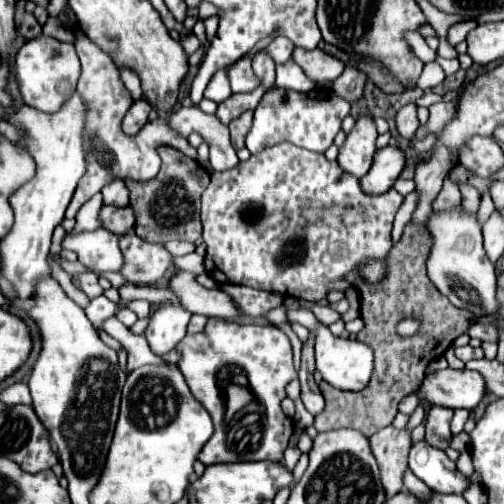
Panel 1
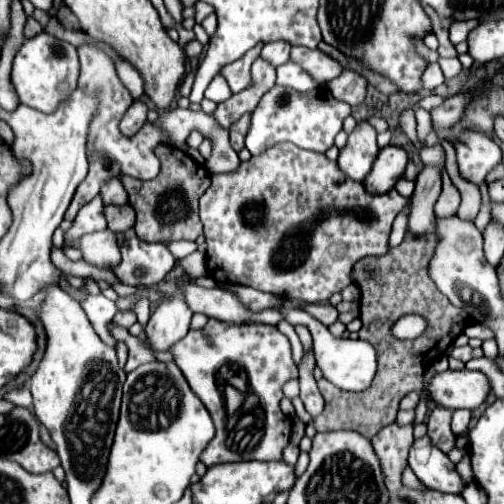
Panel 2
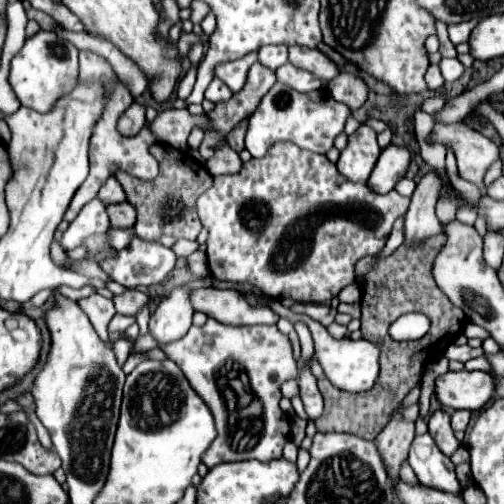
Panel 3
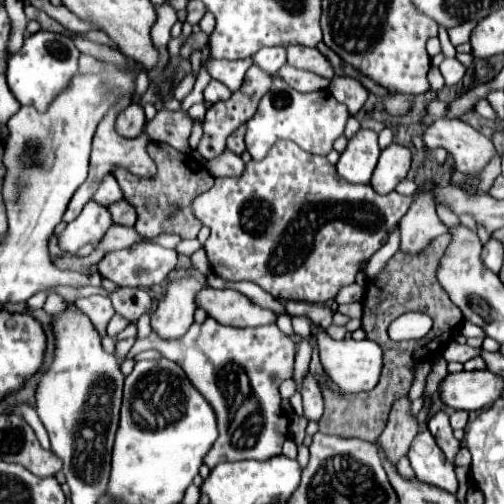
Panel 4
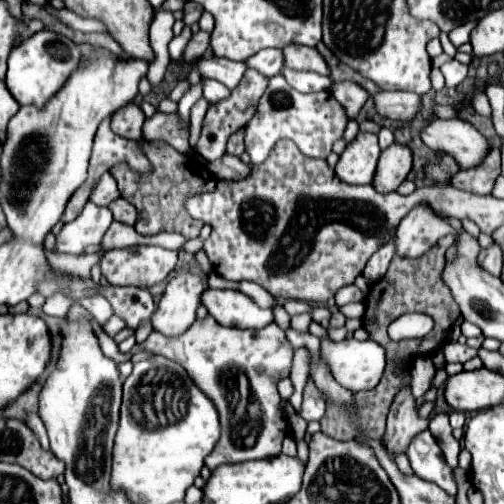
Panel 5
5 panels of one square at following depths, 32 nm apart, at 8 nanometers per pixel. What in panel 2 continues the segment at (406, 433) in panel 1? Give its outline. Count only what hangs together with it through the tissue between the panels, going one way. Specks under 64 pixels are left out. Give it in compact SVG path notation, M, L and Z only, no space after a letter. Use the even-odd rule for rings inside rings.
M396 422L388 424L384 430L378 432L378 436L372 438L372 446L376 448L376 454L380 456L380 464L384 468L386 484L392 494L400 492L400 474L408 460L408 450L414 440L414 426L406 424L400 426Z

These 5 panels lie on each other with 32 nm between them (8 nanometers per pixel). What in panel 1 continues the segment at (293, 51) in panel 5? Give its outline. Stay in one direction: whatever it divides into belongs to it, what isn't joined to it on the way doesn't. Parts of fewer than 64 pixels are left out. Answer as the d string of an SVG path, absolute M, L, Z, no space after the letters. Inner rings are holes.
M294 48L292 60L296 64L300 64L302 70L308 74L308 78L312 78L312 82L316 82L316 84L336 80L344 70L344 64L340 60L336 60L334 56L328 56L320 48L316 48L316 50Z

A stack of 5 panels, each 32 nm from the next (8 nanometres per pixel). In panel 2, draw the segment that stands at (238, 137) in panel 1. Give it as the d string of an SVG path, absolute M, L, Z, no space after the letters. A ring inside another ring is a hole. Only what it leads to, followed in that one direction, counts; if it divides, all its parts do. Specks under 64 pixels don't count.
M242 116L236 124L232 124L232 130L230 130L230 144L236 152L240 152L244 148L244 136L248 132L248 126L250 126L250 116Z

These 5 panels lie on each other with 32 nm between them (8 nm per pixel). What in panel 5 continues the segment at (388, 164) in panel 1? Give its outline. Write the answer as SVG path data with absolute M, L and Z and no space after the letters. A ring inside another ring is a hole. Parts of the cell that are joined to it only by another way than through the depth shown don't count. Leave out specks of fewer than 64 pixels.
M392 144L390 148L382 150L374 188L378 192L394 192L412 170L412 152L402 144Z

